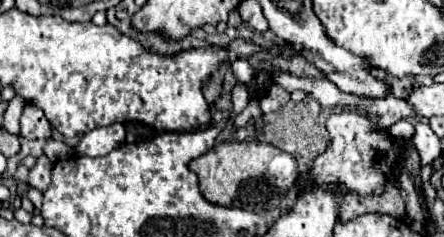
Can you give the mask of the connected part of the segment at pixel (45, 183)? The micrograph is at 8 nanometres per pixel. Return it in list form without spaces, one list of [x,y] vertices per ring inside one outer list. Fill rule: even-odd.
[[[41,155],[37,159],[37,165],[29,171],[29,185],[35,189],[41,189],[45,193],[51,183],[51,167],[53,167],[51,161],[45,155]]]

